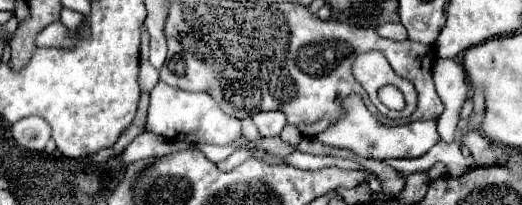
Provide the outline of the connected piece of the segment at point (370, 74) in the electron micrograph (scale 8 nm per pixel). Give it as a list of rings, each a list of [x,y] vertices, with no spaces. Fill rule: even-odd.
[[[368,51],[358,55],[354,61],[354,77],[356,81],[366,89],[370,95],[370,101],[378,107],[378,111],[390,119],[398,117],[408,117],[416,109],[416,89],[414,85],[397,76],[386,60],[384,55],[378,51]],[[384,85],[394,85],[404,93],[406,99],[406,109],[402,111],[392,111],[386,105],[380,103],[378,99],[378,89]]]

